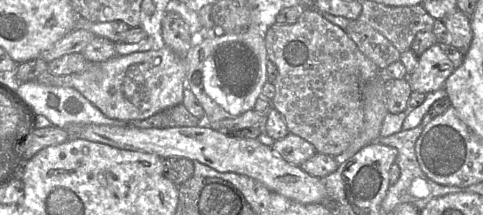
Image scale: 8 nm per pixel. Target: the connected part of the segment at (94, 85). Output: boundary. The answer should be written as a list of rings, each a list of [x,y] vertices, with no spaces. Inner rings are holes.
[[[164,46],[159,50],[135,52],[92,63],[86,70],[76,74],[55,76],[45,72],[35,81],[48,86],[74,88],[108,118],[130,121],[144,120],[181,104],[186,75],[185,59]]]

